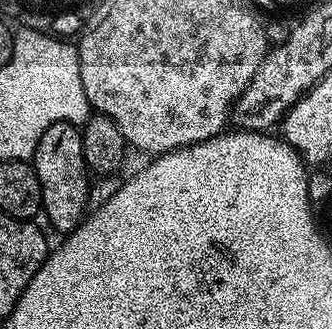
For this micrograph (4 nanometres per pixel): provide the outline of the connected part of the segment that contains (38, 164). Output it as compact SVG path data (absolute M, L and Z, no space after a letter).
M73 123L48 125L40 145L36 145L32 166L42 190L41 214L61 233L75 231L88 214L86 202L90 199L91 176L84 161L81 130Z

